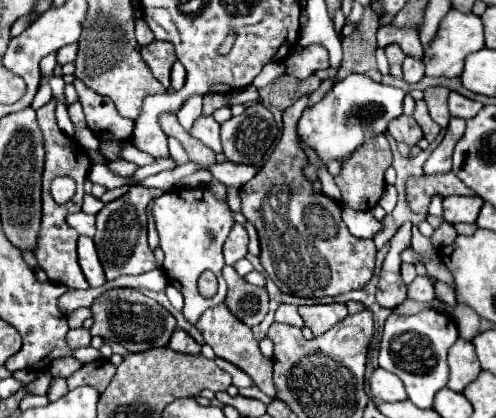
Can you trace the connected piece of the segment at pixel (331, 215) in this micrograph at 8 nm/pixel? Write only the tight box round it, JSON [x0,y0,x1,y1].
[240,95,376,299]

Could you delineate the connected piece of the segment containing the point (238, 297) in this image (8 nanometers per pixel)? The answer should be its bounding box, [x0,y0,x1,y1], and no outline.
[224,267,268,327]

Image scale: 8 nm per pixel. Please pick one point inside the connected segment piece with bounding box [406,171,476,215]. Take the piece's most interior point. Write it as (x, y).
(419, 190)

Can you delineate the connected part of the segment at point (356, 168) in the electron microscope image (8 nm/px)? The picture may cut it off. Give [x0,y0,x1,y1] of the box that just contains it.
[334,133,392,211]

